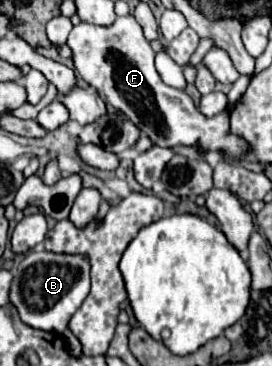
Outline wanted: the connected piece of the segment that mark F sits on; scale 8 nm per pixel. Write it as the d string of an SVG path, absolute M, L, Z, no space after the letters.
M121 16L109 28L79 22L77 26L73 26L67 44L73 50L73 62L81 78L97 92L105 94L107 102L123 112L133 124L137 124L141 132L153 140L153 144L167 148L201 144L205 152L215 150L241 156L245 154L245 140L229 134L227 112L205 118L183 90L171 88L161 80L153 64L155 52L145 40L135 16Z

